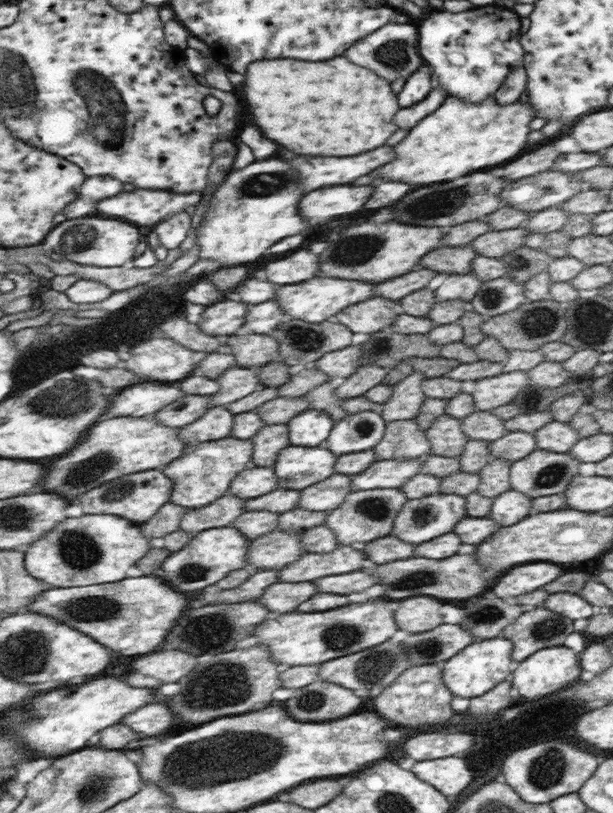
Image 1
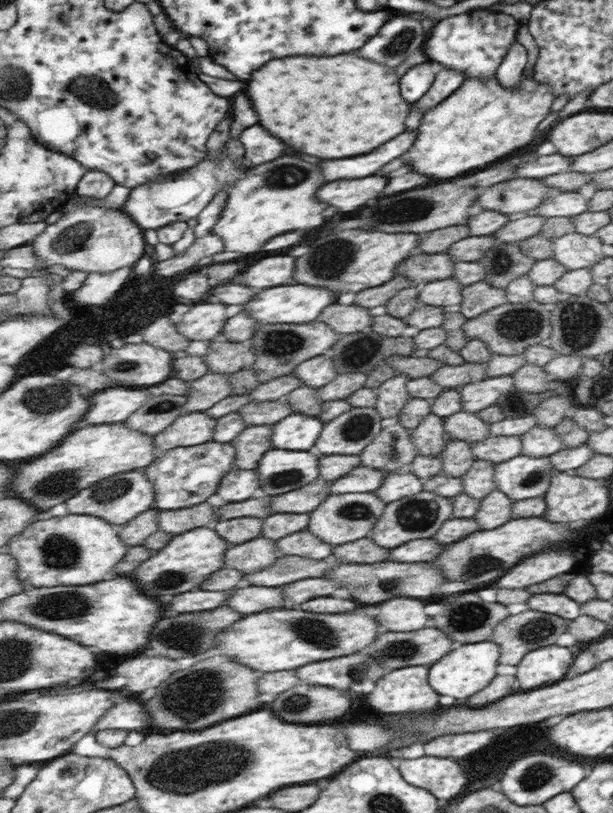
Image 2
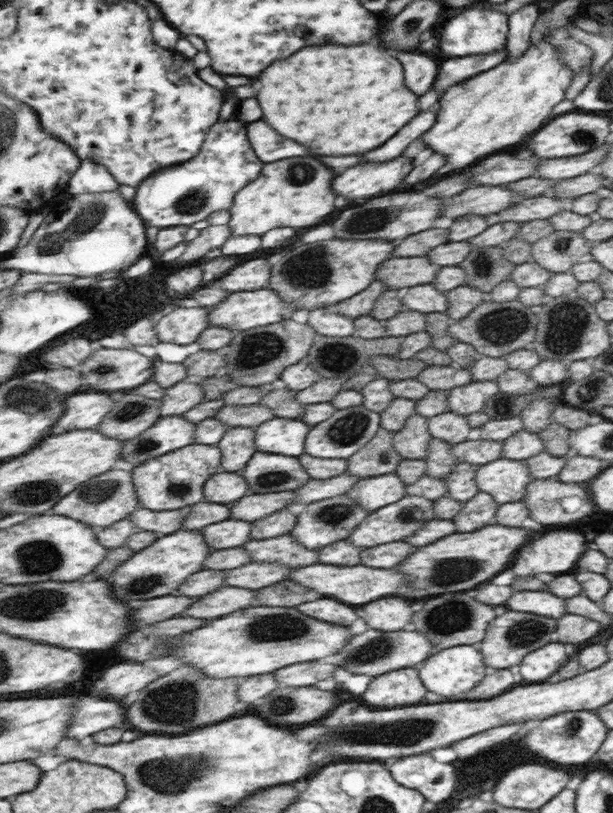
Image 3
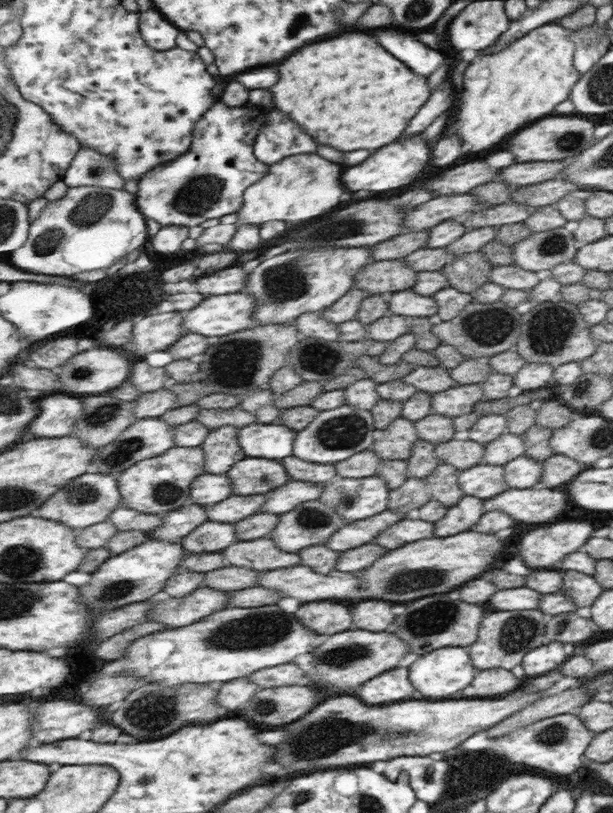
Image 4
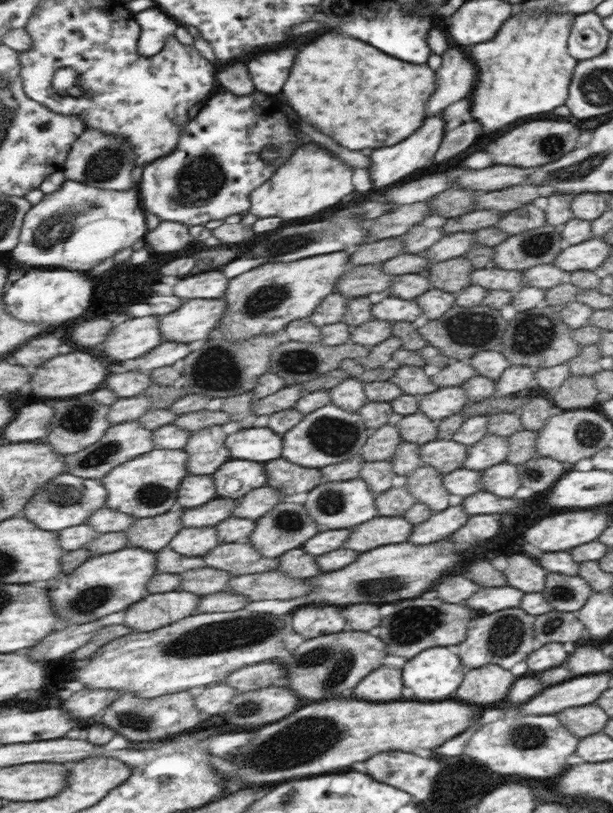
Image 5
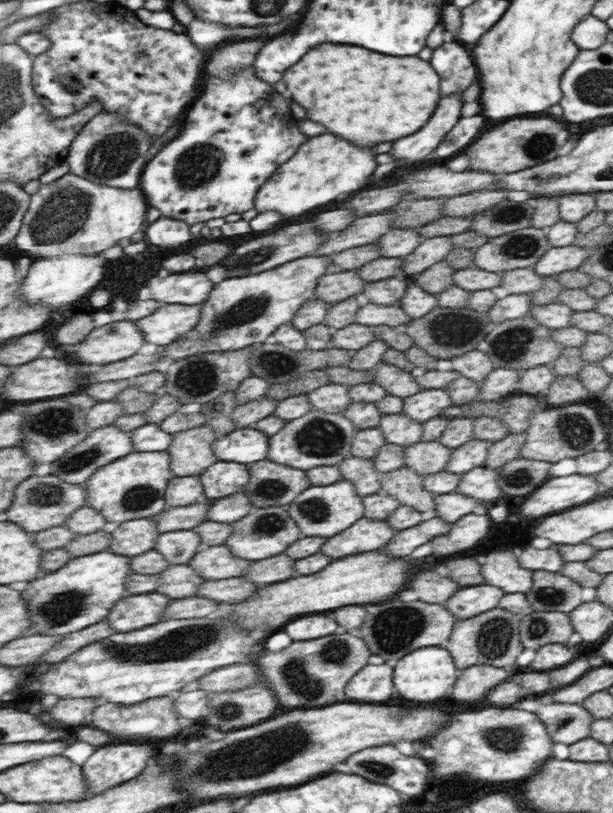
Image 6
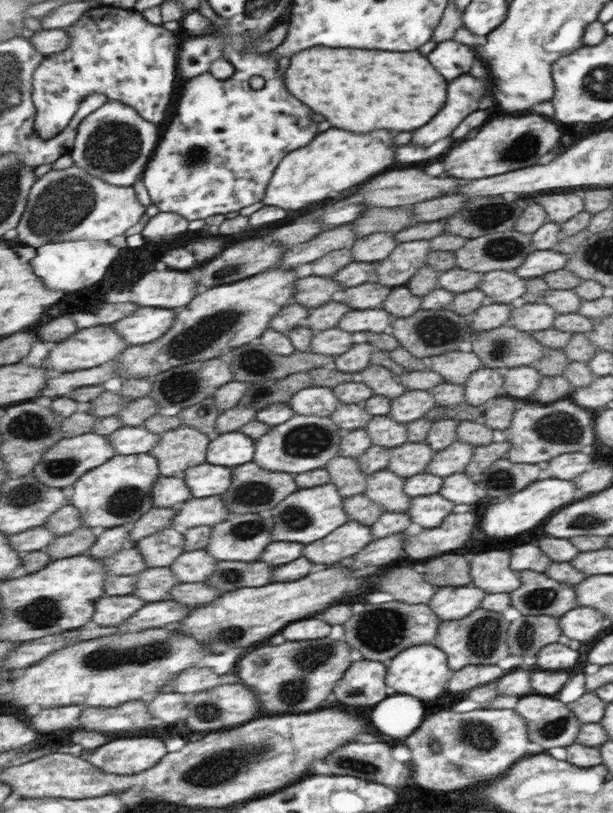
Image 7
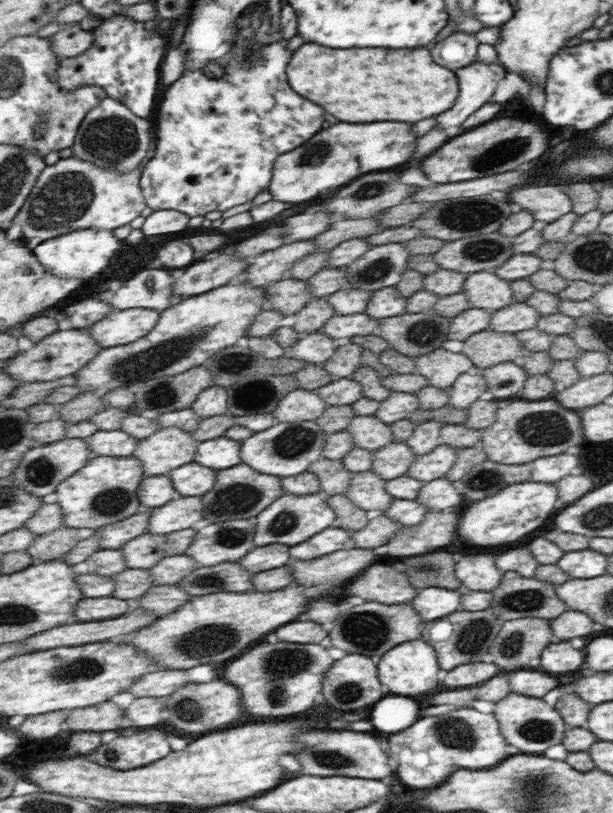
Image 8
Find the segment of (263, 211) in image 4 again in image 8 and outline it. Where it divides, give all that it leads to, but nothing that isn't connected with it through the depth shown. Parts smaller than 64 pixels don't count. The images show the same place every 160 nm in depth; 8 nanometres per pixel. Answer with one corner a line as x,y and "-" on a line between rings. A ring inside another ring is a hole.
341,122
318,133
303,148
279,156
271,173
271,192
275,200
301,204
319,196
331,196
341,186
354,182
367,172
381,172
409,162
417,148
417,138
411,124
401,122
375,122
375,124
349,124

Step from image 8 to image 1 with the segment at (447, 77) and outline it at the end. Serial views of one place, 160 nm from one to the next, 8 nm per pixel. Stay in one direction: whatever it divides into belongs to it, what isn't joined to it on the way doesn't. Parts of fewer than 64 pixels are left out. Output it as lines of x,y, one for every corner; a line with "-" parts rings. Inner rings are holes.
339,56
329,62
305,62
305,60
259,60
251,64
245,82
245,96
255,116
255,124
263,134
285,148
305,156
357,156
361,152
375,150
393,136
399,128
393,124
395,114
401,110
397,94
391,84
377,76
369,68
361,68

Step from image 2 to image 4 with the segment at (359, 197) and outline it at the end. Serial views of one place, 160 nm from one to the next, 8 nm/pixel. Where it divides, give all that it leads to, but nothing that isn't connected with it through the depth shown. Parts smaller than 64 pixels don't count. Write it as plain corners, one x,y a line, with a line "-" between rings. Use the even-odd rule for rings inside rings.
415,134
415,138
409,138
405,142
395,142
389,144
387,148
375,152
373,156
369,156
363,164
353,166
345,172
343,182
349,190
357,192
357,190
371,190
371,192
385,192
385,190
395,190
401,186
411,184
427,166
427,162
431,160
431,150
423,138
423,134

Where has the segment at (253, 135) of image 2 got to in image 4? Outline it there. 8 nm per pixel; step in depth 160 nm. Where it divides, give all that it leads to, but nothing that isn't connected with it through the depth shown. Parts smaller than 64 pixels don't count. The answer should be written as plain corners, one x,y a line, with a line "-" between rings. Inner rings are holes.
279,110
271,112
267,118
267,126
257,136
254,153
265,164
277,164
287,156
295,154
311,154
317,152
317,142
297,126
289,116
283,118

